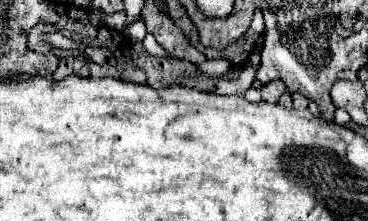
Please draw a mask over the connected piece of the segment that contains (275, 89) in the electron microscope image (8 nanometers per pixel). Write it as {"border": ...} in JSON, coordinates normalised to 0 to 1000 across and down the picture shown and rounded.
{"border":[[[753,353],[753,362],[742,362],[742,371],[731,371],[731,380],[720,380],[720,389],[709,398],[709,434],[715,434],[720,462],[753,462],[758,434],[764,434],[774,407],[780,407],[774,371]]]}

